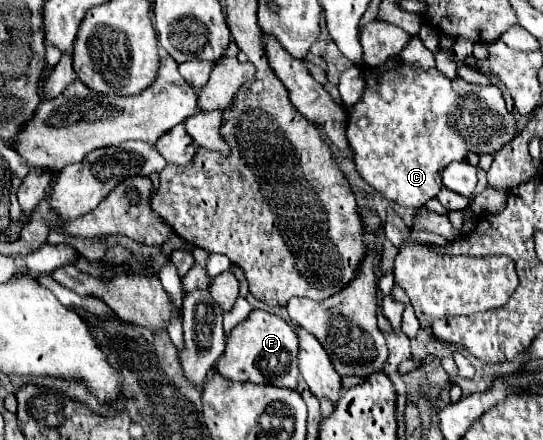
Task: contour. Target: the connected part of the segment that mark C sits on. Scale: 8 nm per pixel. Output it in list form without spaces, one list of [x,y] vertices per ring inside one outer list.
[[[386,60],[376,68],[366,68],[364,76],[366,90],[362,100],[350,110],[346,138],[354,152],[358,174],[396,204],[410,208],[424,206],[442,188],[442,170],[450,162],[464,160],[468,150],[476,154],[496,154],[514,138],[514,116],[506,110],[502,92],[496,86],[468,84],[460,78],[448,80],[436,68],[420,70],[394,60]]]

